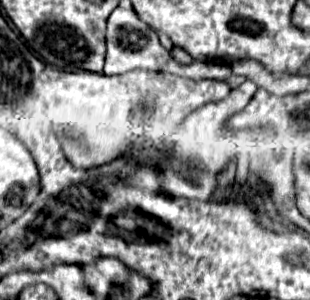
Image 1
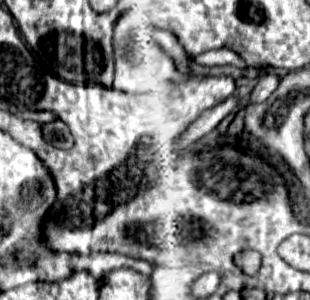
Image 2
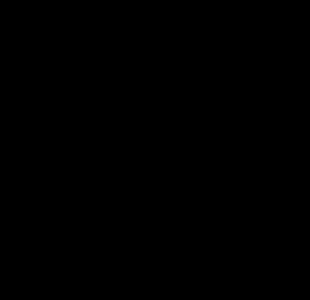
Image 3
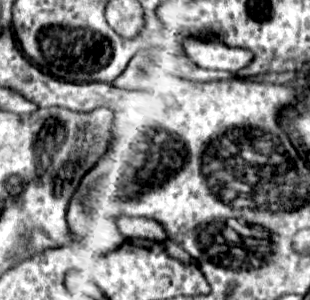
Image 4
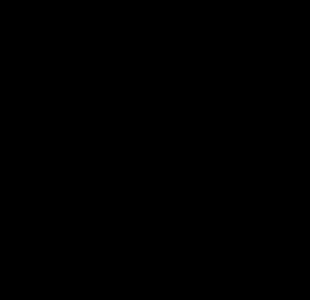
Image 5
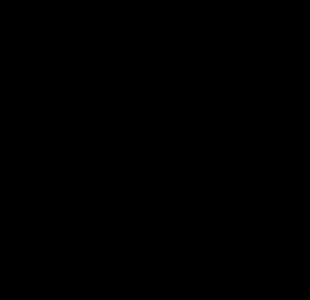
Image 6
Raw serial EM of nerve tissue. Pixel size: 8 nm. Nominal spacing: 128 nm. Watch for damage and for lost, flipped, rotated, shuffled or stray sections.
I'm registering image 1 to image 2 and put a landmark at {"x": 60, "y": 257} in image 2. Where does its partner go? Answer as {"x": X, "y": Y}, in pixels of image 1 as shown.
{"x": 63, "y": 252}

